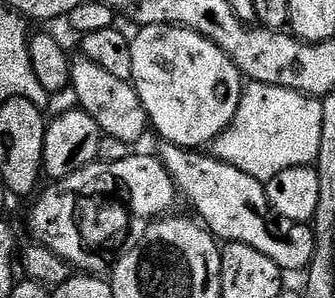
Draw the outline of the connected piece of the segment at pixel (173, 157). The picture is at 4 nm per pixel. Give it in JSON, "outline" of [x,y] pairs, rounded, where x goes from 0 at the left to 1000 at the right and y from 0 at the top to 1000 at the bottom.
{"outline":[[[496,480],[487,497],[487,507],[478,510],[478,530],[519,601],[522,631],[540,651],[546,641],[567,664],[570,688],[591,705],[594,725],[588,721],[588,732],[612,752],[630,789],[663,809],[725,815],[776,849],[788,849],[788,862],[812,862],[812,876],[824,876],[824,889],[842,899],[845,913],[910,913],[922,899],[928,876],[937,872],[937,765],[925,748],[887,748],[830,732],[830,718],[806,691],[806,668],[791,638],[734,641],[722,654],[722,614],[734,621],[749,611],[740,581],[642,534],[636,517],[606,513],[591,500],[531,493],[522,480]]]}

